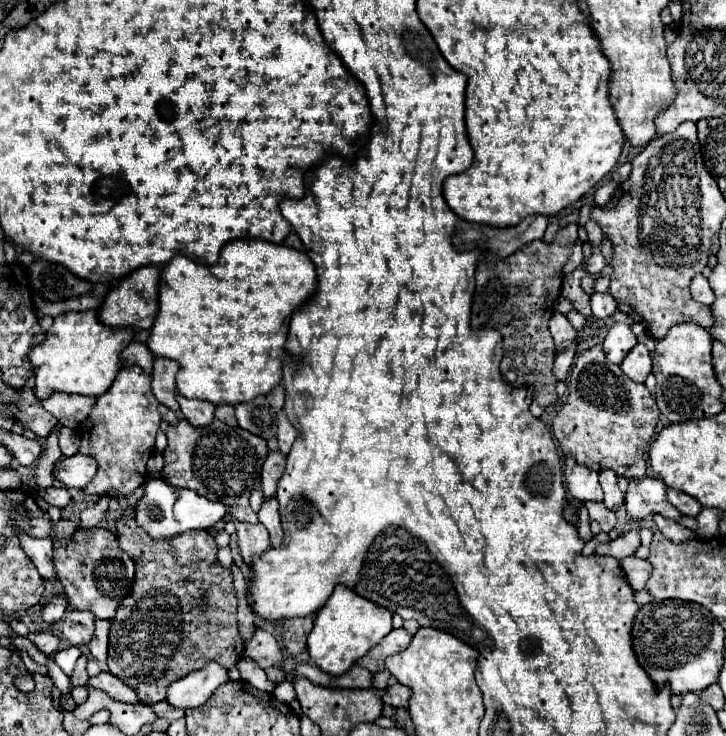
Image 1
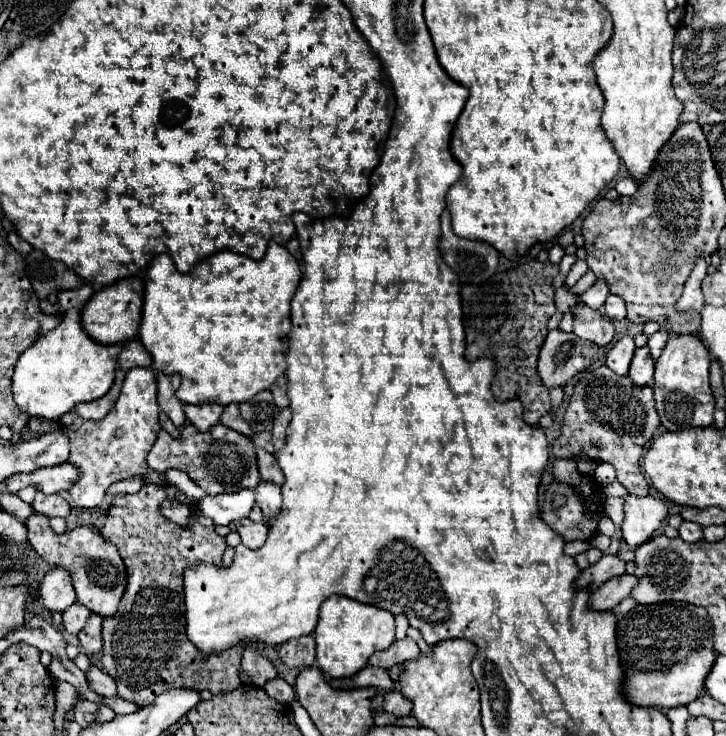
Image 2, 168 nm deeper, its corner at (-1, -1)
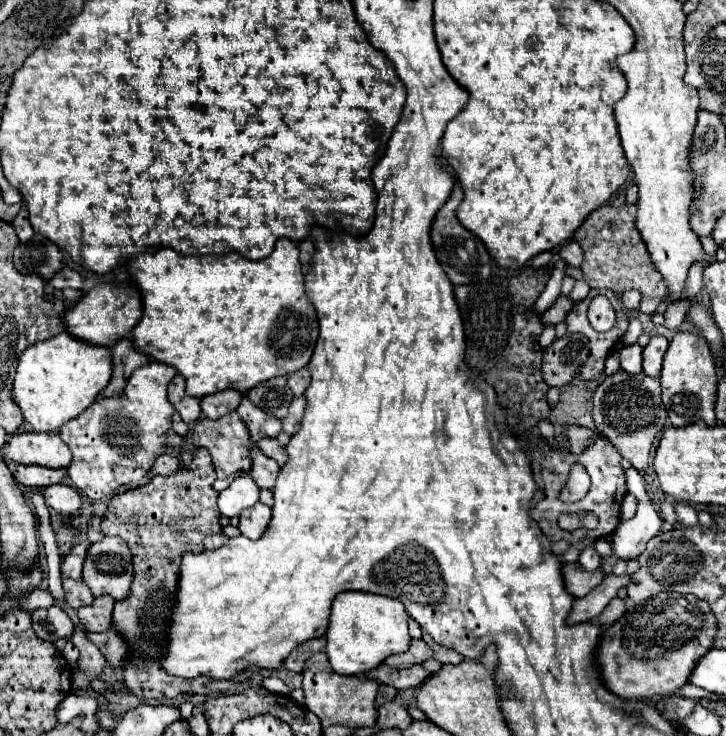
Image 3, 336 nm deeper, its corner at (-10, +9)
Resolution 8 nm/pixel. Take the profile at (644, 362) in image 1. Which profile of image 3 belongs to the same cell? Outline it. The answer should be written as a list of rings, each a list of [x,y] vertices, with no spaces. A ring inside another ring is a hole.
[[[654,335],[650,339],[650,343],[644,347],[644,373],[648,377],[658,377],[660,375],[660,369],[662,369],[662,359],[664,359],[664,353],[668,349],[668,339],[666,337],[660,337],[660,335]]]

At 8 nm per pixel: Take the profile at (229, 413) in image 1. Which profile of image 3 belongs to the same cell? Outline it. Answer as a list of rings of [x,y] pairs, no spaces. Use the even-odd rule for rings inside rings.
[[[246,395],[242,397],[236,413],[246,423],[252,441],[260,441],[264,437],[276,437],[282,431],[282,423],[276,417],[270,417],[268,413],[252,405],[252,401]]]

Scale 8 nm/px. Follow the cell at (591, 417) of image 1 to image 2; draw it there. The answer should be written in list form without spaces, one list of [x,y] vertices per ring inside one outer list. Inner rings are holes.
[[[603,365],[603,367],[583,375],[581,381],[577,383],[577,387],[571,395],[571,403],[565,413],[565,423],[563,423],[561,435],[553,441],[551,453],[555,457],[573,459],[573,461],[579,461],[581,453],[585,453],[593,461],[611,463],[617,471],[617,481],[629,493],[647,495],[649,485],[641,473],[641,455],[647,449],[647,445],[651,443],[651,439],[657,435],[657,429],[659,429],[659,415],[657,415],[655,403],[653,403],[653,389],[651,387],[637,387],[635,383],[631,383],[629,377],[619,377],[607,365]]]

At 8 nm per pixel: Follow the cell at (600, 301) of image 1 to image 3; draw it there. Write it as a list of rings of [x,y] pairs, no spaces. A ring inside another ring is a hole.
[[[636,289],[624,291],[622,297],[620,297],[620,301],[622,301],[622,305],[624,305],[626,311],[634,311],[634,309],[638,309],[638,305],[640,305],[640,293],[638,293]]]

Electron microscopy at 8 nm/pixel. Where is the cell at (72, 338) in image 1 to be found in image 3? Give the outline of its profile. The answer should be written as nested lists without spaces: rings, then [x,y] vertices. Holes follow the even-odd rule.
[[[68,331],[30,345],[18,363],[12,397],[34,431],[56,431],[92,405],[112,379],[112,349],[82,341]]]

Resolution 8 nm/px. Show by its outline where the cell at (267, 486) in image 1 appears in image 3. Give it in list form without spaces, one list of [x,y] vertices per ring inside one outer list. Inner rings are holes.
[[[260,439],[258,441],[258,449],[268,455],[270,459],[274,459],[280,467],[288,461],[288,455],[286,455],[286,449],[276,441],[276,439]]]

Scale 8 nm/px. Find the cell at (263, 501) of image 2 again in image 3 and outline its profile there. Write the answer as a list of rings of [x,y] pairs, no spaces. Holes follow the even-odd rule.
[[[252,447],[252,475],[250,477],[256,481],[258,487],[272,491],[276,485],[278,471],[280,471],[280,467],[276,461],[272,461],[264,453],[260,453],[258,447]]]

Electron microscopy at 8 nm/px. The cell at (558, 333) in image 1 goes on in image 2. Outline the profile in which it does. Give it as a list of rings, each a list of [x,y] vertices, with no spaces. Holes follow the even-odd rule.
[[[553,329],[541,347],[537,373],[545,387],[565,387],[579,371],[589,369],[603,355],[603,347]]]

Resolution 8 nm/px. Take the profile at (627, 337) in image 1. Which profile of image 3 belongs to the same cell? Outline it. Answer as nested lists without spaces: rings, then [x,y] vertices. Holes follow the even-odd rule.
[[[638,343],[620,349],[620,367],[632,375],[642,373],[642,347]]]

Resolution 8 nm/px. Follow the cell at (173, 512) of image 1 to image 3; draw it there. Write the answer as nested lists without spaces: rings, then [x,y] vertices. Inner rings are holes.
[[[236,477],[230,487],[220,493],[220,511],[226,517],[238,517],[258,501],[258,485],[250,477]]]

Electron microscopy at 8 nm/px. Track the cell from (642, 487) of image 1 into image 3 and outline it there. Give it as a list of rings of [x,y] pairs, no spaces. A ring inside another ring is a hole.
[[[630,467],[626,471],[626,483],[628,483],[628,493],[632,493],[638,501],[636,515],[628,521],[622,521],[612,535],[612,545],[614,553],[620,559],[634,559],[638,557],[644,549],[646,543],[662,529],[662,517],[658,513],[656,503],[650,499],[650,495],[644,489],[644,479],[642,475]]]

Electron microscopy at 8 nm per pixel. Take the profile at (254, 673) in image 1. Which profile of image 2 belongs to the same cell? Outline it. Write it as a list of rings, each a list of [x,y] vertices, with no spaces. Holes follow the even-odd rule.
[[[271,679],[263,689],[267,691],[269,697],[273,697],[279,703],[287,703],[289,705],[293,701],[293,697],[295,697],[293,687],[287,685],[283,679]]]

